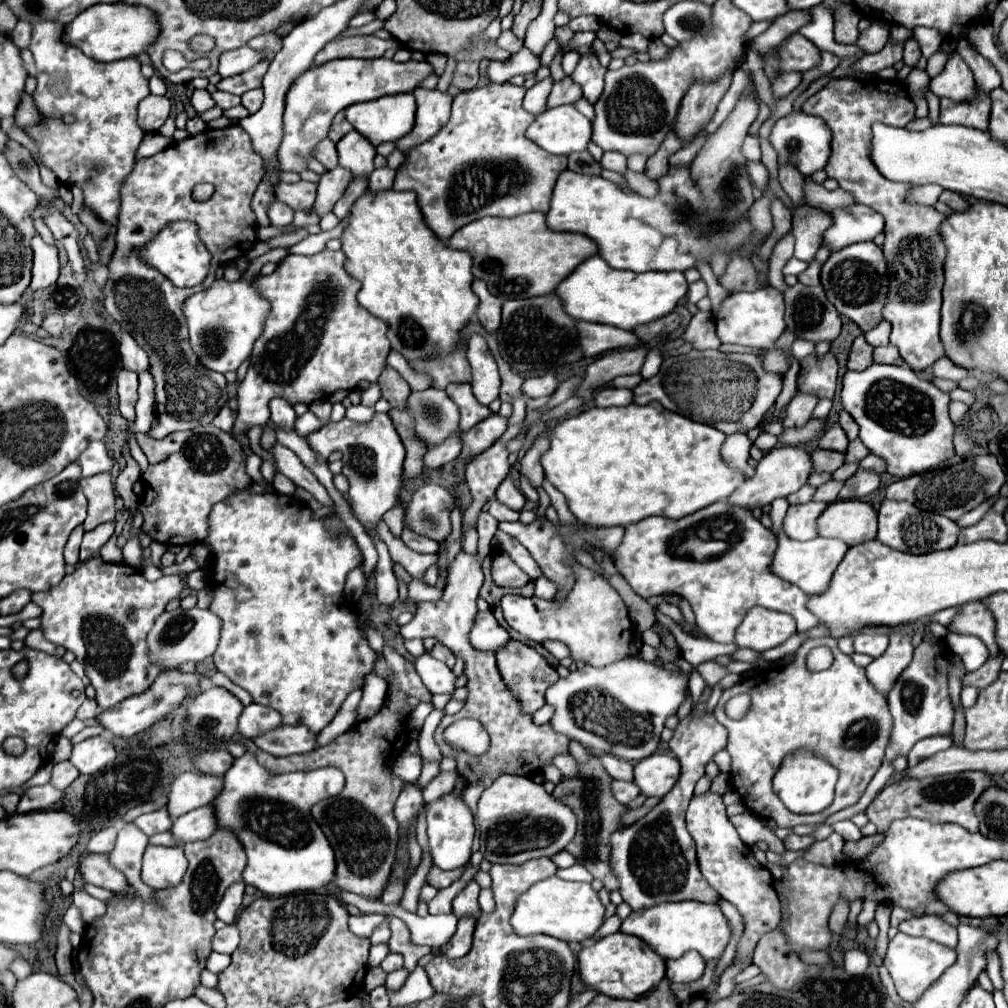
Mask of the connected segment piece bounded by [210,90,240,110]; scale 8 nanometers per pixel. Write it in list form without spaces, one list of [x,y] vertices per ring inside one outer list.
[[[212,92],[210,94],[212,98],[214,98],[214,102],[216,102],[216,106],[220,106],[220,108],[232,108],[232,106],[238,106],[240,104],[240,98],[238,96],[234,96],[234,94],[226,94],[226,92]]]

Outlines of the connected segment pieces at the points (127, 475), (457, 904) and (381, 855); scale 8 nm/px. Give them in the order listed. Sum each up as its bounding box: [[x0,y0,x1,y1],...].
[[116,442,140,512],[452,880,480,918],[258,682,410,898]]

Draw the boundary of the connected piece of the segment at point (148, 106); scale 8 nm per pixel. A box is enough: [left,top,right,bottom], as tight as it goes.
[138,96,170,132]

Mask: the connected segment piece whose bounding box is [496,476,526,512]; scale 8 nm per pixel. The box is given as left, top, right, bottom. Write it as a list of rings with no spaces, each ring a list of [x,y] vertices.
[[[508,476],[508,478],[500,484],[500,488],[496,490],[496,498],[498,498],[502,504],[506,504],[508,508],[516,510],[516,512],[520,512],[520,510],[524,508],[524,504],[526,504],[524,494],[514,486],[514,482],[512,482],[510,476]]]

